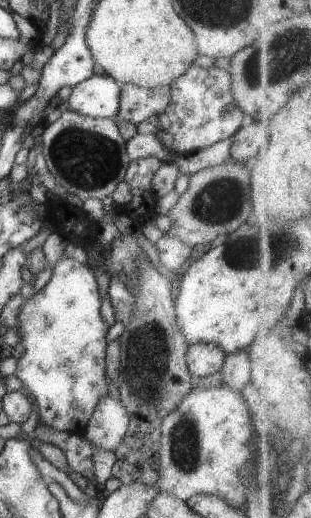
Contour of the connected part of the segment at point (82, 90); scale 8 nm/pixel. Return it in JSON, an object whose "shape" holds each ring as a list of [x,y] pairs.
{"shape":[[[91,74],[71,88],[70,95],[60,109],[76,111],[92,118],[112,118],[118,111],[120,87],[108,75]]]}

